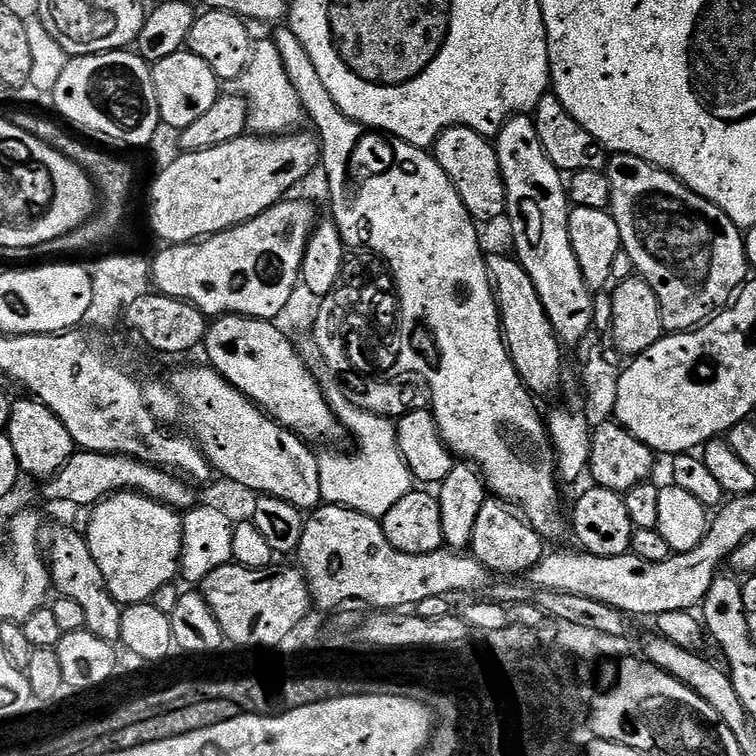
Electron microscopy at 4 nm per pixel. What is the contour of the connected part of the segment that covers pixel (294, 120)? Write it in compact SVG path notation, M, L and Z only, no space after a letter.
M271 39L257 43L252 49L252 60L248 68L240 75L238 81L239 95L248 102L248 126L253 133L265 138L275 138L291 133L301 127L300 120L304 116L304 107L300 104L294 86L290 86L290 78L286 76L286 66L282 66L282 57L273 46Z

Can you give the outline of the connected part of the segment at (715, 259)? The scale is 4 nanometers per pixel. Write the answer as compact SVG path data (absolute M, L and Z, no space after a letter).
M615 153L608 161L606 175L612 191L610 211L618 222L622 251L630 254L638 275L658 294L665 333L691 332L729 307L750 276L746 236L739 226L714 202L694 194L677 176L634 154Z

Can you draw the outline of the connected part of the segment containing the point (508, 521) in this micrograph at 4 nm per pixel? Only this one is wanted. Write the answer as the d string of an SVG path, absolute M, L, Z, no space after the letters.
M488 498L475 519L470 552L480 565L493 573L528 574L546 554L546 541L533 530L515 504L499 498Z

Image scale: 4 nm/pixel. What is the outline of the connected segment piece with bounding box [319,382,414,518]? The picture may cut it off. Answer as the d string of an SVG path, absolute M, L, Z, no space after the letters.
M332 382L326 388L328 405L339 418L345 429L352 431L356 439L356 453L343 456L340 452L328 452L319 457L320 462L320 499L325 505L336 504L339 508L349 508L367 516L382 518L406 494L413 491L412 472L406 466L398 450L396 425L389 417L370 414L360 410L346 398L339 384Z

